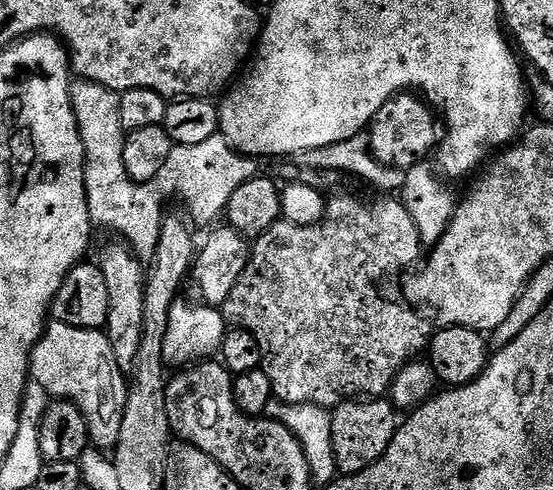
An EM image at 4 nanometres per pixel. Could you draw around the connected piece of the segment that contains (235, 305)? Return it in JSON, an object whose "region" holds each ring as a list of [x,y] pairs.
{"region":[[[341,193],[338,197],[330,196],[325,206],[325,216],[320,221],[316,221],[314,225],[296,225],[291,221],[278,219],[267,232],[260,234],[252,242],[249,260],[245,262],[243,275],[239,275],[235,287],[229,292],[227,310],[229,309],[230,314],[228,313],[228,316],[230,318],[233,316],[237,320],[234,322],[240,323],[244,328],[251,329],[257,334],[258,346],[264,352],[265,349],[269,352],[267,372],[269,378],[273,380],[273,392],[277,395],[282,393],[285,399],[288,399],[290,402],[312,402],[313,400],[321,399],[324,393],[345,393],[348,389],[362,389],[365,392],[362,394],[365,395],[386,394],[395,378],[397,378],[397,372],[401,370],[402,365],[412,362],[420,354],[417,352],[420,349],[422,352],[428,346],[429,338],[435,332],[435,325],[432,325],[420,313],[420,311],[422,312],[420,308],[414,307],[404,300],[401,300],[402,302],[392,301],[391,298],[385,297],[384,291],[381,290],[381,284],[388,277],[395,276],[400,269],[406,268],[405,270],[408,270],[422,260],[423,242],[419,235],[419,227],[415,227],[415,219],[411,219],[405,204],[393,195],[377,196],[379,197],[375,198],[374,201],[364,201],[363,198],[356,197],[353,193]]]}

